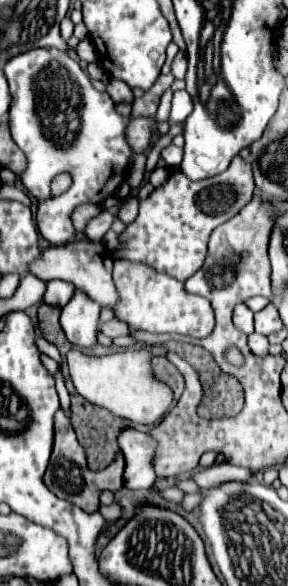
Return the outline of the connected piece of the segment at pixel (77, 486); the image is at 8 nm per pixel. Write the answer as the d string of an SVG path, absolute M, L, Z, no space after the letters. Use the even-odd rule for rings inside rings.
M58 409L56 417L54 417L54 449L52 449L52 457L50 457L50 463L48 463L48 469L44 473L44 483L50 491L54 491L60 499L68 499L72 503L76 503L80 509L88 511L88 513L94 513L98 511L98 497L104 489L110 489L110 491L118 491L122 487L122 473L124 473L124 455L118 453L116 459L110 463L110 467L106 467L104 471L90 471L88 465L86 465L86 457L84 457L84 449L80 447L78 439L76 439L76 433L70 425L70 419L68 415Z

